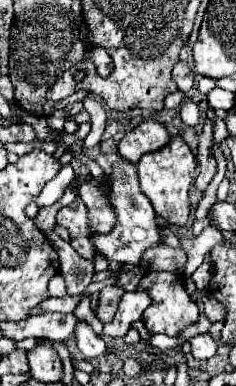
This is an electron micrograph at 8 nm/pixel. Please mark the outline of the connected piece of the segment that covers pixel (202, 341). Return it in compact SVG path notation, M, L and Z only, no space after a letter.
M210 334L194 336L194 338L190 340L190 344L192 344L192 356L194 356L196 360L200 360L200 362L212 358L212 356L216 354L216 350L218 350L218 344L216 344L216 340L214 340Z

